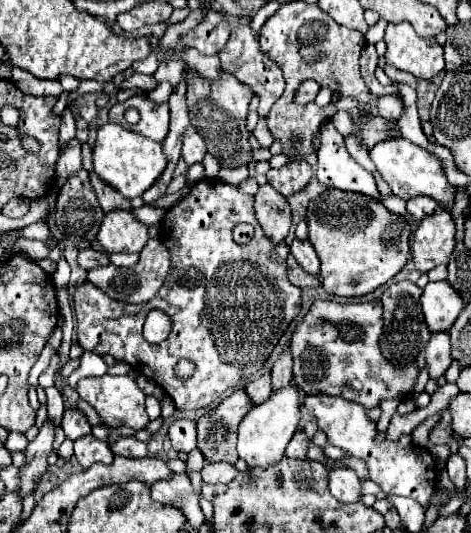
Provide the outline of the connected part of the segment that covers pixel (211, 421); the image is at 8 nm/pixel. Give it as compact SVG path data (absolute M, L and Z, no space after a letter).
M245 389L235 391L231 397L227 397L219 407L209 411L197 421L197 439L199 439L199 451L205 459L211 463L237 463L237 427L241 419L251 411L249 397L245 395Z

